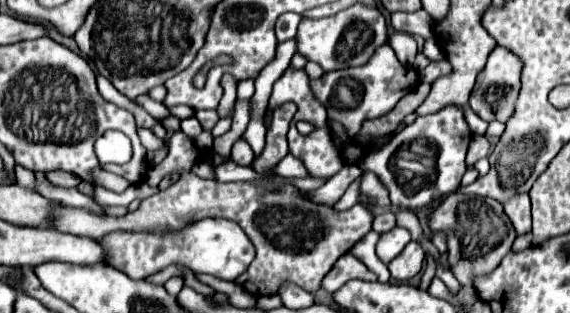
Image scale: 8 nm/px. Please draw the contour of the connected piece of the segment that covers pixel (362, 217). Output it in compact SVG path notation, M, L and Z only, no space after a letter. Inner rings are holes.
M188 171L182 173L174 185L144 199L134 213L126 213L124 217L96 215L94 211L84 207L62 205L62 213L58 213L58 221L54 221L54 229L90 239L100 239L102 235L118 229L182 229L184 225L204 217L226 217L230 221L236 221L242 231L248 233L250 241L256 247L256 259L252 261L250 269L238 277L236 283L256 297L276 293L282 281L292 281L308 293L316 293L322 285L322 279L338 261L338 257L348 253L348 249L372 229L374 219L362 203L356 203L348 211L336 213L332 207L306 201L300 191L290 185L280 187L270 181L218 183L212 179L200 179L198 175Z

